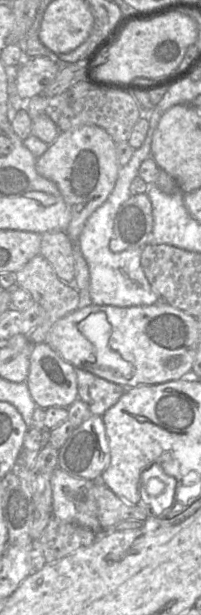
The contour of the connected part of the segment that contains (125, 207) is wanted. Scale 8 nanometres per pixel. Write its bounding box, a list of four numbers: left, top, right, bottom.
[110,195,153,253]

